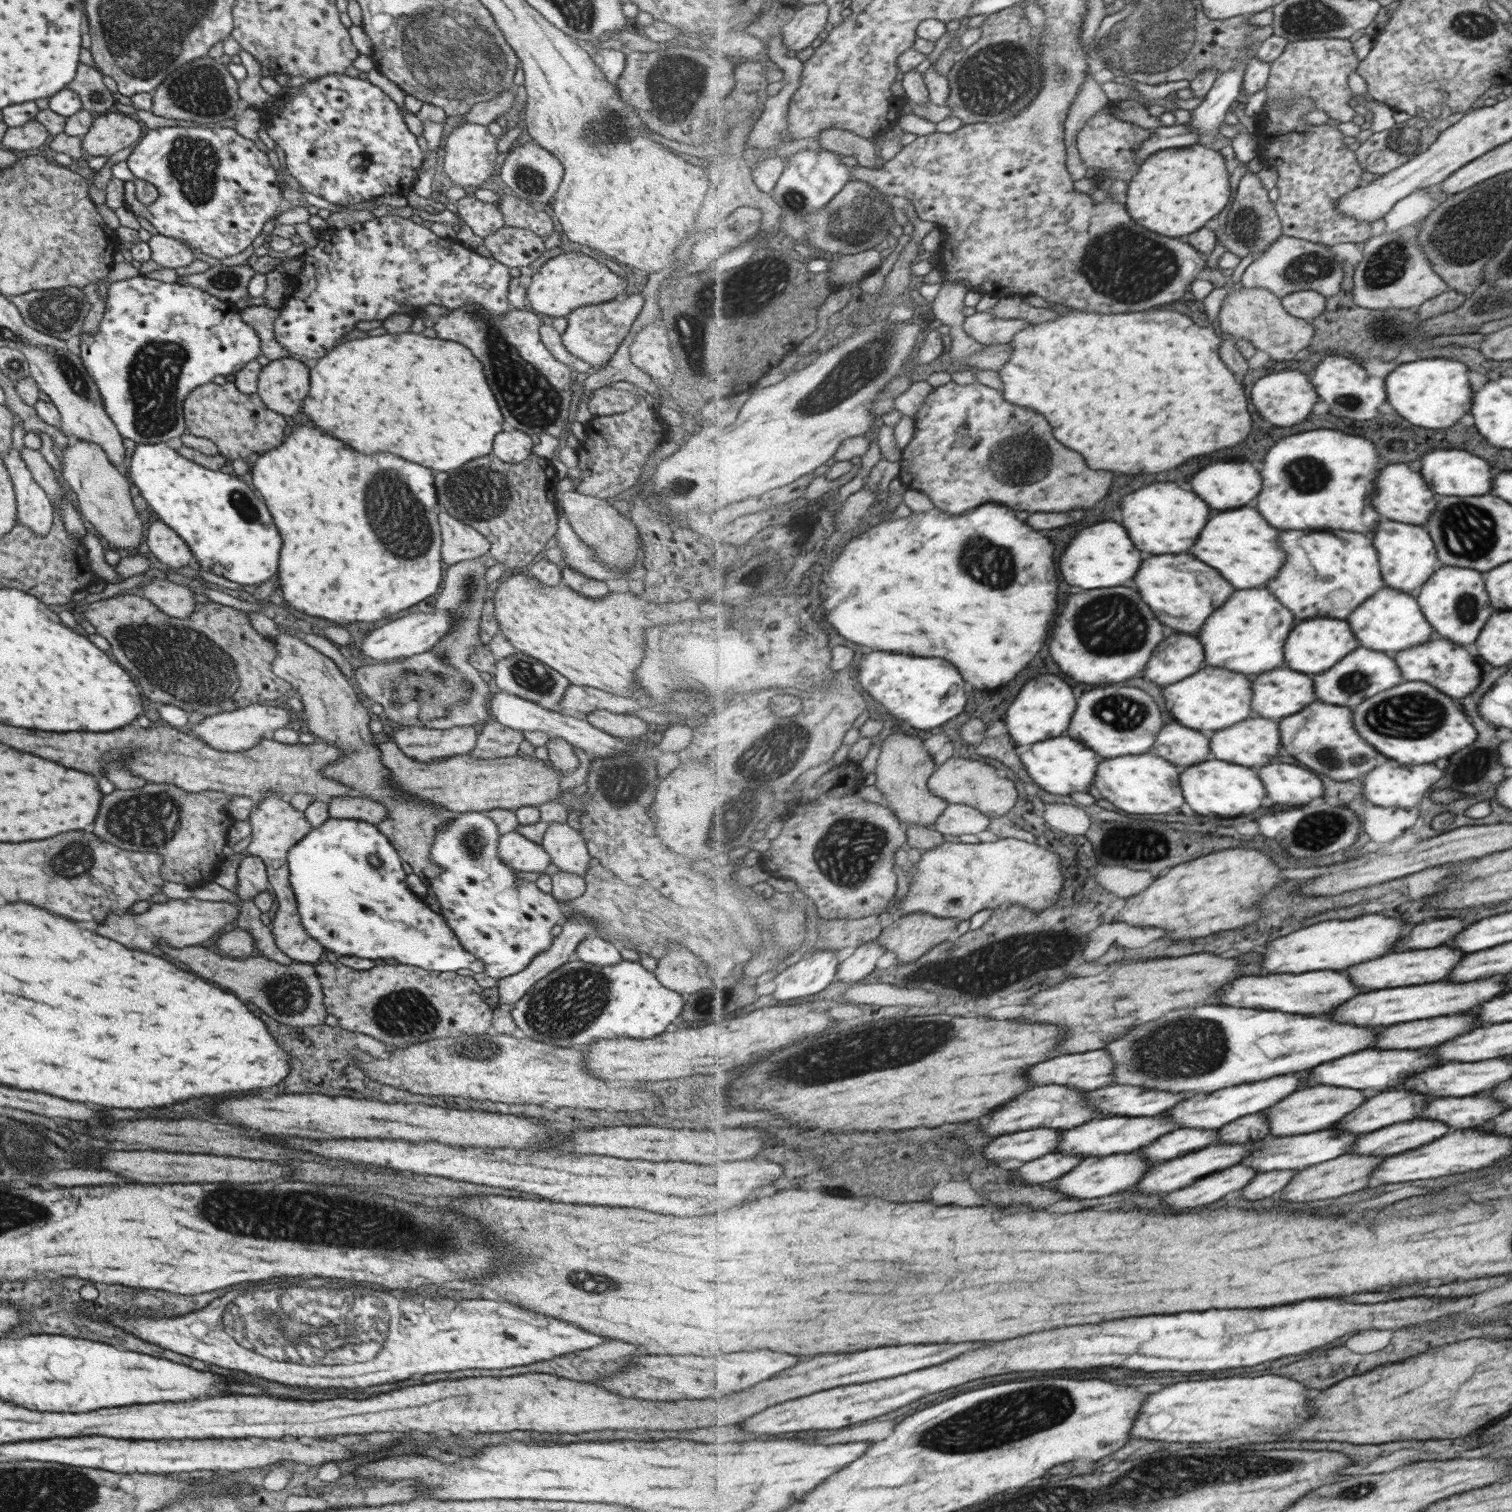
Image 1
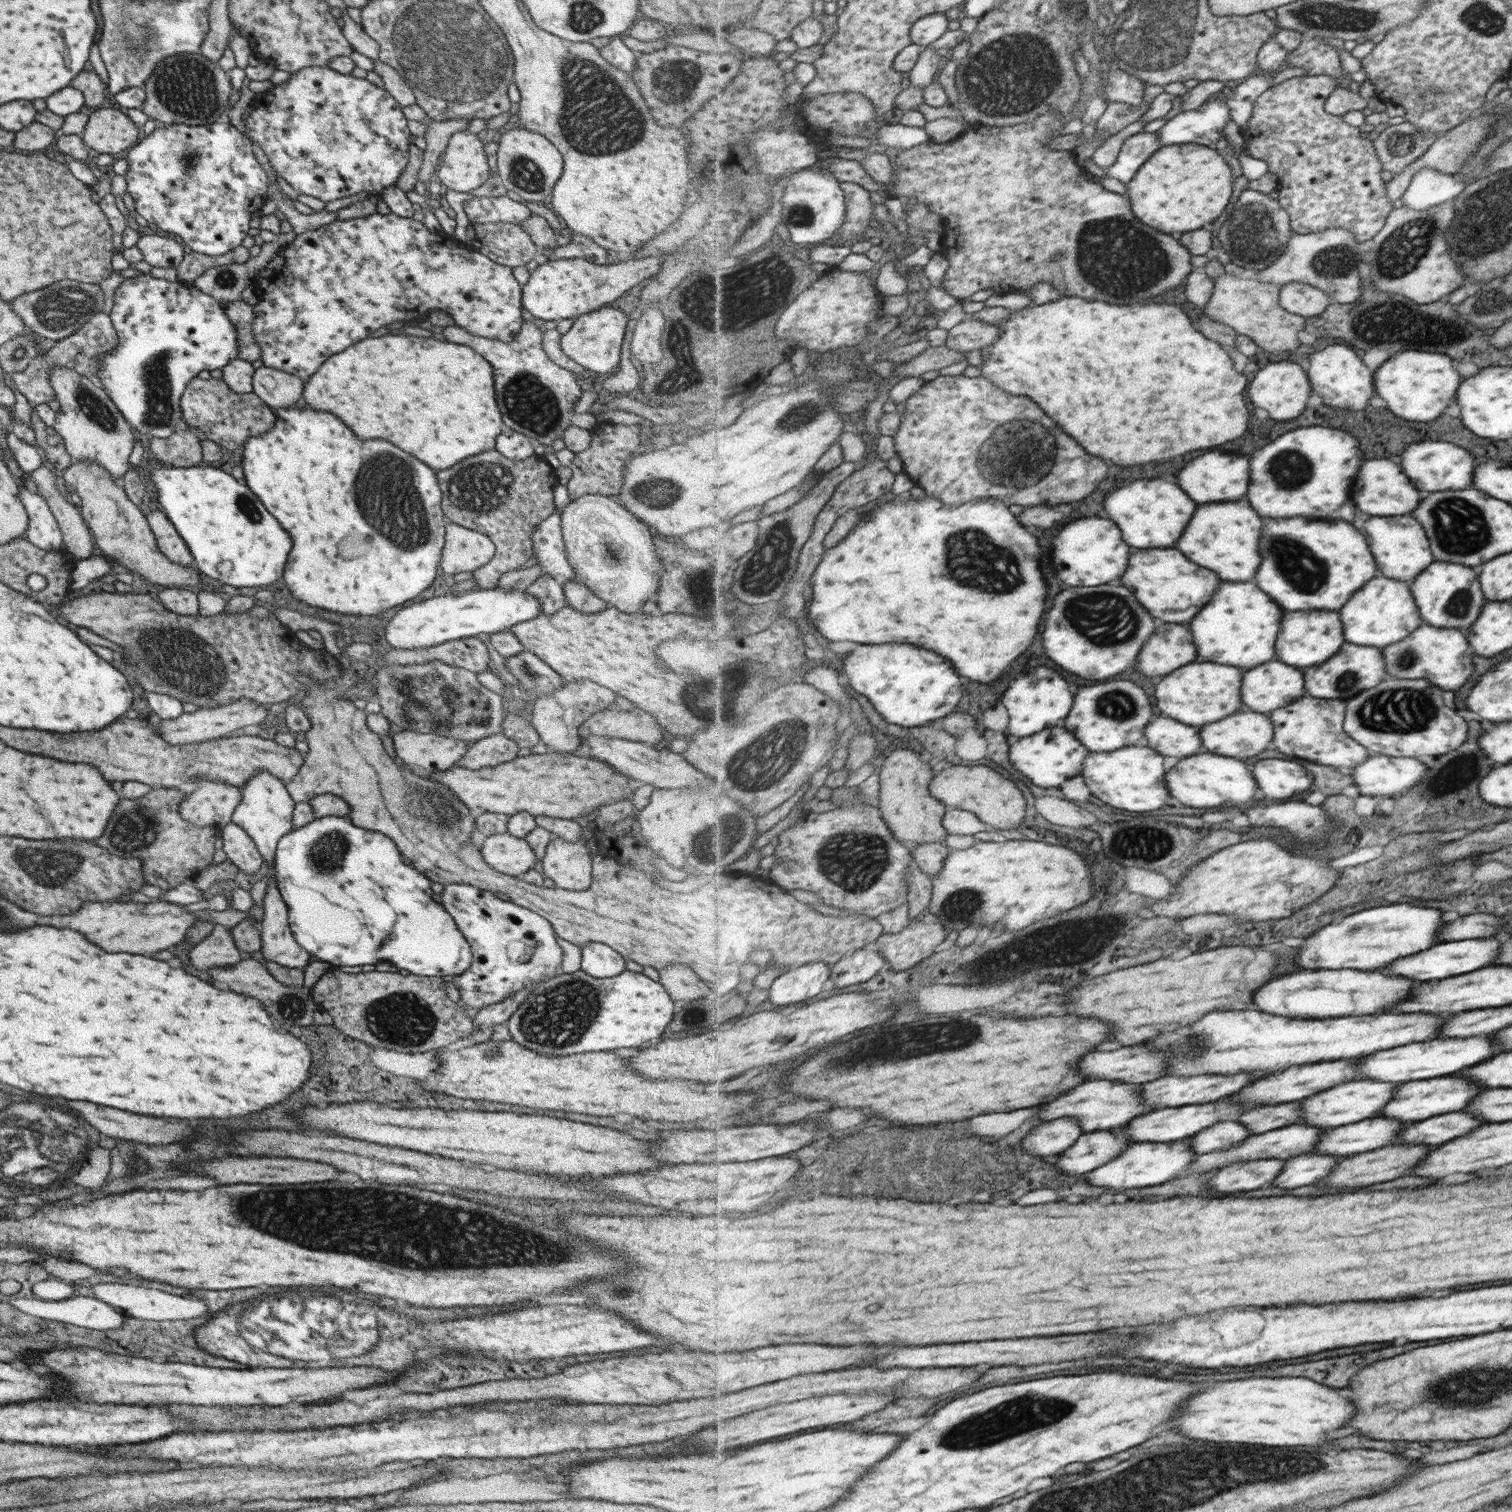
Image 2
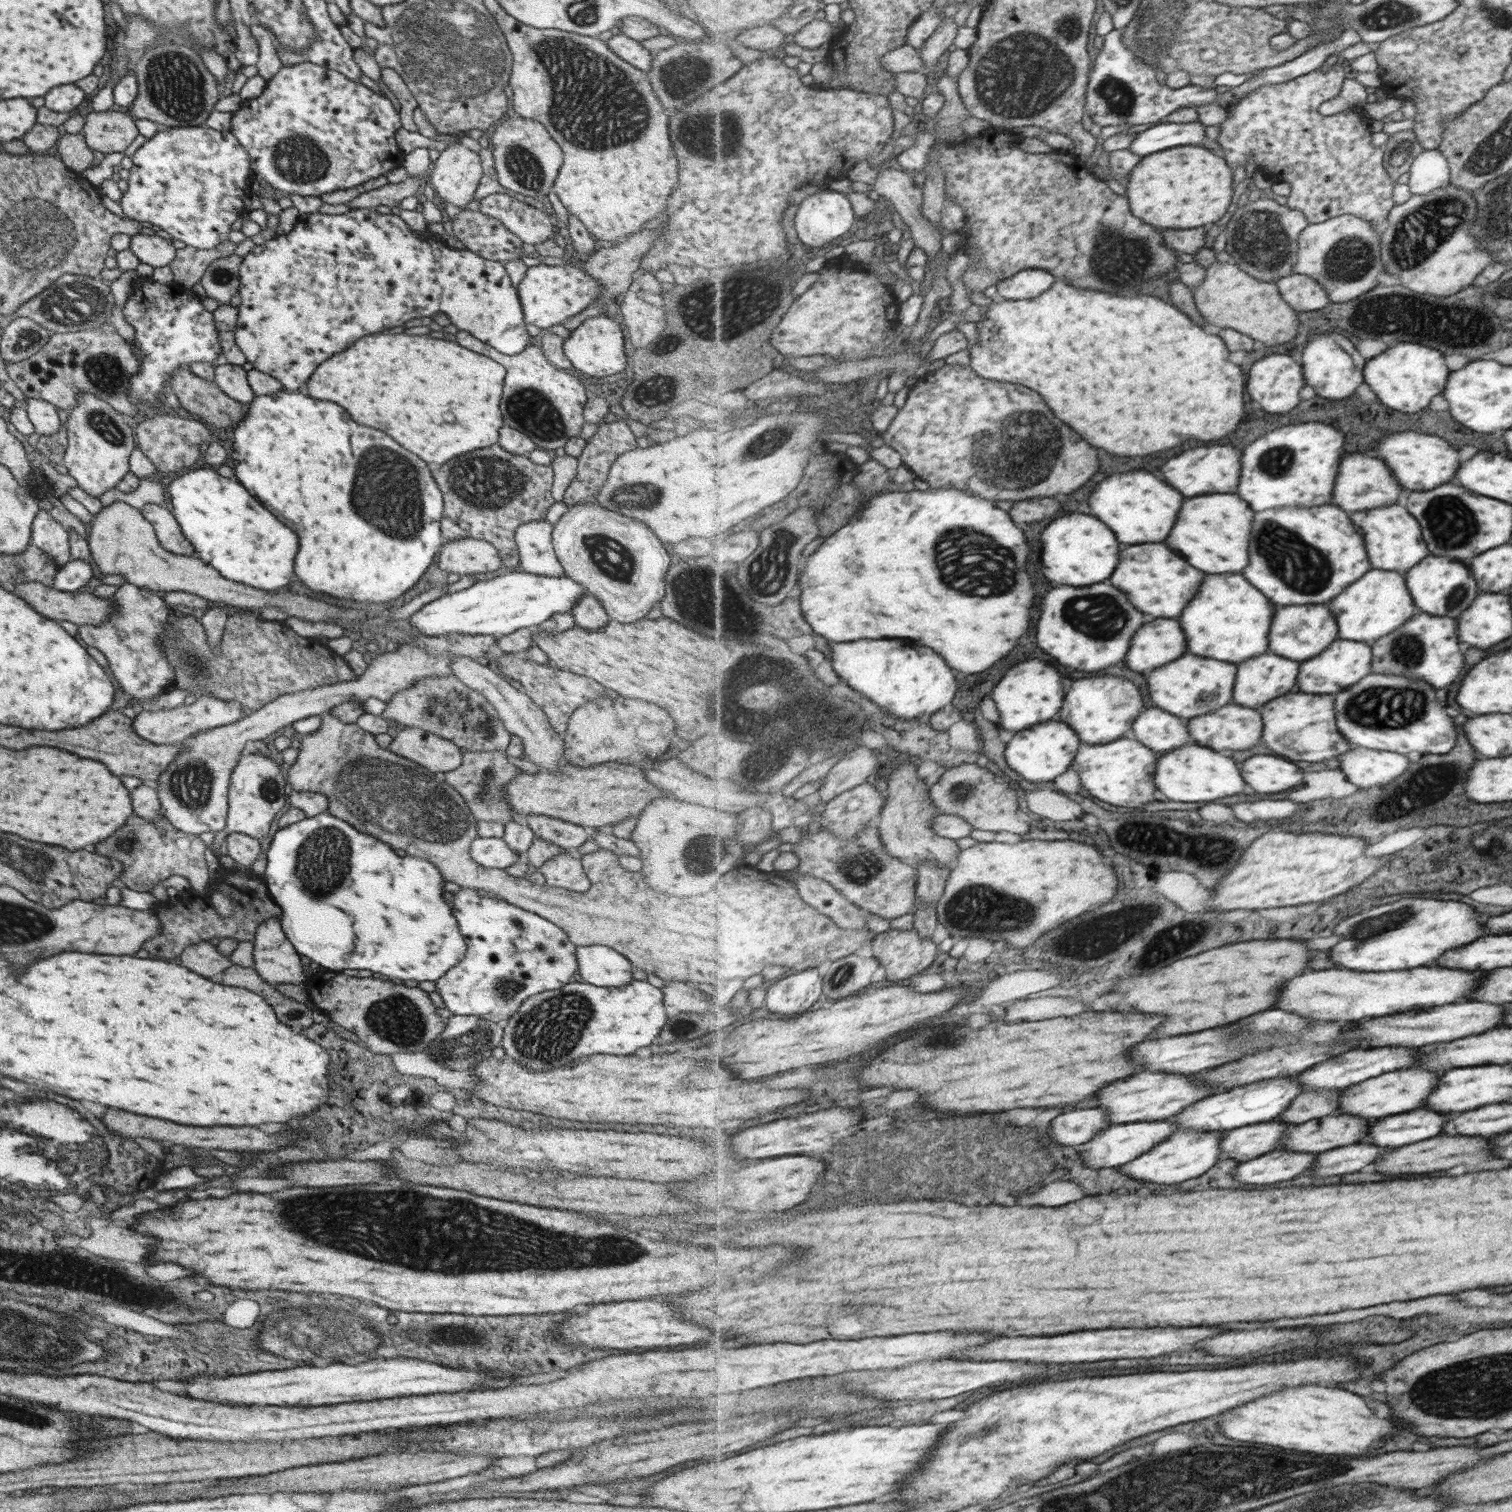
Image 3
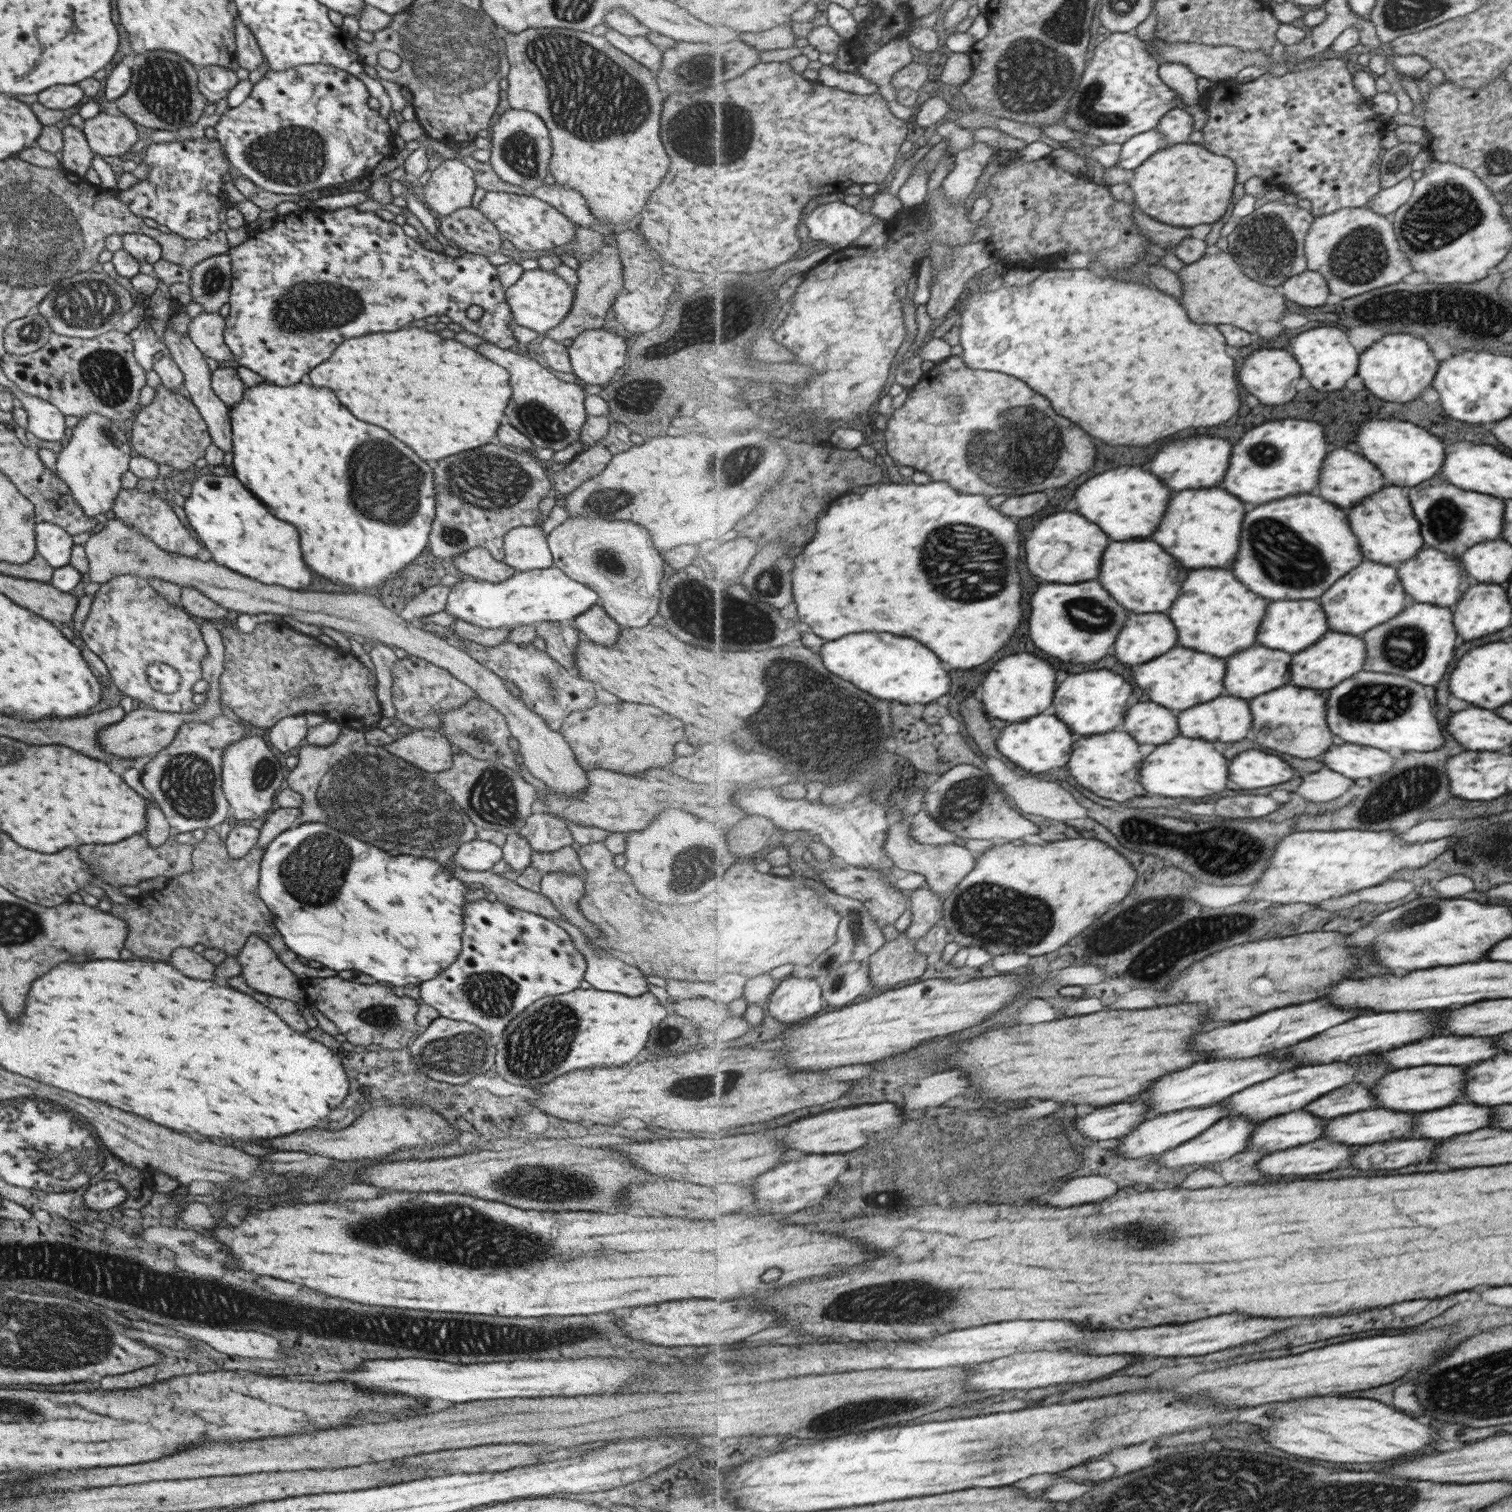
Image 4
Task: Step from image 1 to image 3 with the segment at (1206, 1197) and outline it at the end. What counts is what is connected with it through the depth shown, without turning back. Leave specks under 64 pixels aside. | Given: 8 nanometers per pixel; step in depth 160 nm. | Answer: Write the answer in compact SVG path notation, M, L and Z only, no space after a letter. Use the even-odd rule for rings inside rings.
M1279 1148L1259 1158L1239 1163L1234 1170L1234 1177L1245 1184L1275 1184L1303 1174L1313 1164L1315 1154L1283 1152L1283 1149Z

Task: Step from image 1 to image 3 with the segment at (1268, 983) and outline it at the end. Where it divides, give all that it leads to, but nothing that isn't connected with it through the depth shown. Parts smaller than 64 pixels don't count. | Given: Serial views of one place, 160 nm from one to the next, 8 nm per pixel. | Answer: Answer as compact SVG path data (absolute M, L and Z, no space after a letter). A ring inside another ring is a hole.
M1347 968L1319 970L1293 978L1275 1008L1301 1014L1315 1020L1361 1020L1367 1016L1385 1016L1393 1012L1405 1012L1415 1008L1429 1008L1423 1004L1451 1004L1453 1000L1463 1000L1471 992L1473 984L1481 978L1481 972L1467 970L1447 970L1447 968L1415 968L1397 972L1355 972Z

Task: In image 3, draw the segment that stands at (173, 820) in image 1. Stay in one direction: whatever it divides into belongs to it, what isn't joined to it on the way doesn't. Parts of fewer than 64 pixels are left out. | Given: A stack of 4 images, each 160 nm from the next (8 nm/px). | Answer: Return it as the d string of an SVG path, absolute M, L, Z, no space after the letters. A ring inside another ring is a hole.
M163 814L156 821L141 818L139 815L129 816L129 820L125 820L121 830L111 834L107 840L95 844L95 853L105 858L111 859L114 857L119 861L124 870L122 870L122 874L117 879L121 880L127 888L137 892L148 893L153 886L157 886L161 880L165 880L165 878L173 876L173 874L186 878L193 890L204 890L208 884L205 845L197 835L185 834L177 830Z

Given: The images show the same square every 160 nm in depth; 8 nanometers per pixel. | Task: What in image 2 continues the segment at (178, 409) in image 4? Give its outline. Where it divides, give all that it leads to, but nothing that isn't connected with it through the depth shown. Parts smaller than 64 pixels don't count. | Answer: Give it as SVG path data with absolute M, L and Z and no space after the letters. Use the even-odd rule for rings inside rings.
M190 431L173 432L167 438L149 440L149 452L164 465L192 467L202 460L200 440Z

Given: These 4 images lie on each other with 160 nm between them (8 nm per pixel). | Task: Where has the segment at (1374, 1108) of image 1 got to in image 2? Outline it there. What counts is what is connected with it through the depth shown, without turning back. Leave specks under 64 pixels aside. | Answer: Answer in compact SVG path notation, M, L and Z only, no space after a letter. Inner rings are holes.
M1443 1076L1443 1078L1429 1078L1429 1080L1419 1080L1419 1082L1407 1082L1397 1088L1397 1094L1393 1096L1393 1102L1381 1110L1381 1116L1385 1118L1397 1118L1401 1122L1415 1122L1415 1120L1425 1120L1429 1116L1437 1114L1447 1114L1461 1110L1481 1088L1477 1088L1473 1082L1463 1080L1463 1078L1453 1078L1453 1076Z

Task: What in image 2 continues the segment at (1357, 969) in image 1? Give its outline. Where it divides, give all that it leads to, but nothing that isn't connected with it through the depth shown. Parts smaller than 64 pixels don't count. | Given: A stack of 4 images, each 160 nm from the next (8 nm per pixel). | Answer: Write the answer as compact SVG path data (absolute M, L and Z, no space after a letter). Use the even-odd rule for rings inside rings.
M1457 940L1457 942L1445 942L1431 946L1429 950L1423 950L1421 954L1413 954L1409 958L1401 958L1401 962L1393 962L1393 966L1383 966L1381 972L1389 976L1405 976L1409 980L1439 980L1455 974L1465 974L1471 970L1477 970L1481 966L1489 966L1489 962L1495 958L1495 952L1499 948L1499 942L1495 940Z

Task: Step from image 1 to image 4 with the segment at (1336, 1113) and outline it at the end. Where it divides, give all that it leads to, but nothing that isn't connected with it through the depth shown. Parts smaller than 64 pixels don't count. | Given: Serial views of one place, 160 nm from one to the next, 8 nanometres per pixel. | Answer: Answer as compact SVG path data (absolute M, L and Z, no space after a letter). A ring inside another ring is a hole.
M1415 1066L1385 1074L1371 1088L1377 1098L1377 1106L1381 1104L1381 1108L1395 1112L1425 1112L1455 1104L1461 1098L1459 1090L1463 1088L1463 1078L1455 1066Z

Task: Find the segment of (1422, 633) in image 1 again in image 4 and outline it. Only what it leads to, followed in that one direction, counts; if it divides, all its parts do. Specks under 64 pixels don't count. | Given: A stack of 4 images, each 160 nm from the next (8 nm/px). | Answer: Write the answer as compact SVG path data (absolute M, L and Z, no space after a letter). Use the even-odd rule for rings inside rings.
M1365 560L1357 570L1353 570L1353 574L1347 574L1341 582L1337 582L1337 586L1329 590L1329 594L1321 596L1321 604L1325 606L1325 612L1329 614L1329 622L1333 622L1335 632L1365 634L1377 624L1387 622L1400 614L1405 609L1403 606L1409 604L1410 599L1406 593L1403 594L1401 586L1395 568Z

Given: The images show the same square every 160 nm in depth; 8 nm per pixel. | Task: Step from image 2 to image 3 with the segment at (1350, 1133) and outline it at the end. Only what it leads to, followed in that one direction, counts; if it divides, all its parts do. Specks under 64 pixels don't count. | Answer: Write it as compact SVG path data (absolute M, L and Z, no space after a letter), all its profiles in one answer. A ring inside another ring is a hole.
M1427 1110L1393 1114L1393 1118L1379 1118L1375 1124L1371 1124L1367 1138L1371 1144L1377 1146L1413 1144L1417 1140L1437 1136L1445 1120L1447 1116Z

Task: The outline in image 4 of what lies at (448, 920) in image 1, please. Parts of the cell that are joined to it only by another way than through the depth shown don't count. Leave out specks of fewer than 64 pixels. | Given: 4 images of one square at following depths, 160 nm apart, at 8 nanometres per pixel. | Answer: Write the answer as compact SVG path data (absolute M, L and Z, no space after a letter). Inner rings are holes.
M486 899L465 902L462 906L462 921L461 950L457 958L443 973L417 986L421 1003L437 1010L439 1017L470 1022L491 1036L499 1036L506 1024L533 1002L579 989L586 967L583 955L573 946L567 932L553 921Z

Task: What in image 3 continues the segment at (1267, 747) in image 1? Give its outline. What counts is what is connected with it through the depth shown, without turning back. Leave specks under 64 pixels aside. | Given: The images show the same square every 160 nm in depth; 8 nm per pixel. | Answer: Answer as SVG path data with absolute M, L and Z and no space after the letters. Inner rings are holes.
M1226 704L1225 708L1220 708L1213 714L1196 716L1193 720L1188 720L1188 726L1193 734L1193 740L1199 740L1197 742L1199 746L1209 746L1215 750L1249 750L1255 748L1263 736L1261 712L1239 704ZM1207 740L1219 740L1219 742L1207 742Z

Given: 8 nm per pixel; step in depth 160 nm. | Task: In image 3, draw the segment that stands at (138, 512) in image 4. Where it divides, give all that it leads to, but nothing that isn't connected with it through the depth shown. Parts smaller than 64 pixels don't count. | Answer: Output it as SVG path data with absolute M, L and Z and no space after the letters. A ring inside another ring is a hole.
M145 504L140 513L151 524L161 548L173 554L192 557L193 547L183 537L169 510L155 504Z

